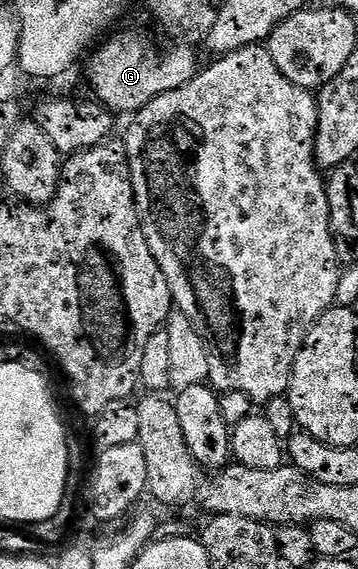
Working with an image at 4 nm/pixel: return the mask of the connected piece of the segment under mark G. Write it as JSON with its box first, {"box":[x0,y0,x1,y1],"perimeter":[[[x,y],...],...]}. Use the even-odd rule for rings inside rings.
{"box":[89,32,200,113],"perimeter":[[[122,32],[119,36],[113,36],[89,57],[90,88],[95,92],[93,95],[97,103],[111,113],[138,112],[160,94],[168,94],[180,86],[190,84],[200,71],[193,47],[174,46],[171,52],[162,53],[160,49],[154,48],[148,37],[138,32]]]}

